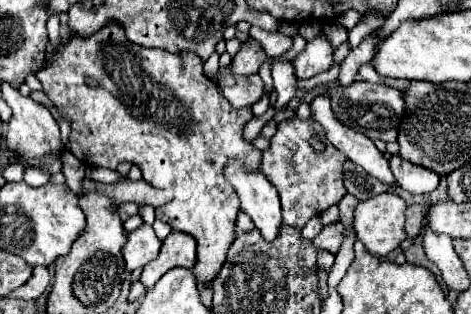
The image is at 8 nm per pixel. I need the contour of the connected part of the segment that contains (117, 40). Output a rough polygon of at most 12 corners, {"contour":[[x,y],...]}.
{"contour":[[71,34],[35,74],[81,162],[175,190],[199,282],[235,240],[261,166],[195,52]]}

